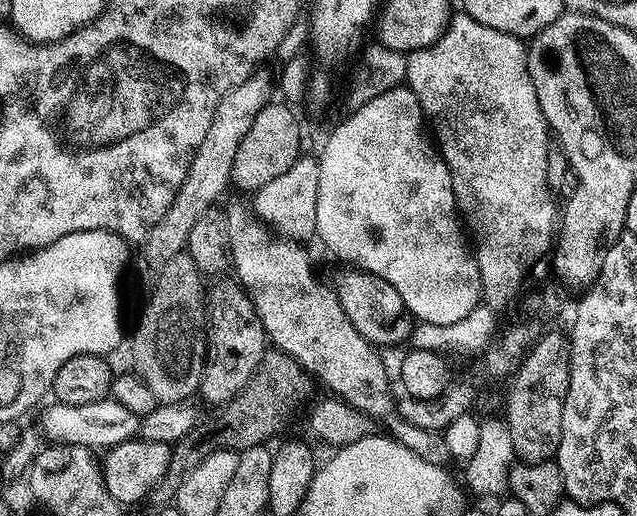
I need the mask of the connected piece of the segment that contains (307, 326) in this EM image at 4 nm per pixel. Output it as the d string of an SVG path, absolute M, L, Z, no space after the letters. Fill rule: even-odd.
M227 208L225 214L230 240L231 264L233 272L236 271L237 275L235 278L249 294L271 344L296 359L307 373L315 378L320 377L321 381L335 392L333 393L335 396L380 422L385 430L387 427L387 434L399 445L420 456L420 459L424 459L426 463L432 463L433 466L447 466L452 458L448 451L445 434L430 432L426 428L412 427L398 412L395 398L392 399L388 395L390 382L384 371L381 354L356 331L356 327L352 326L351 320L340 307L337 292L331 286L328 288L317 281L310 257L305 251L306 247L297 241L276 239L275 234L258 221L247 208L246 210Z

